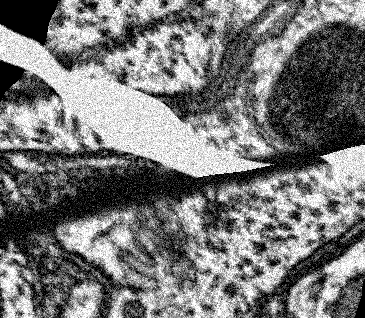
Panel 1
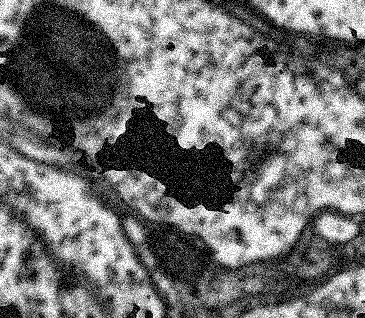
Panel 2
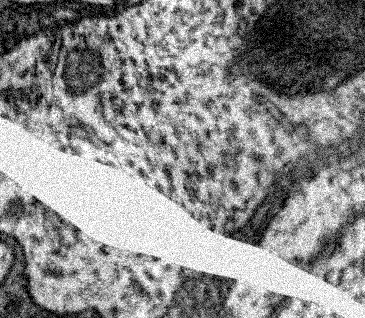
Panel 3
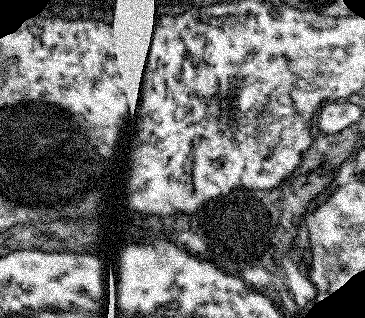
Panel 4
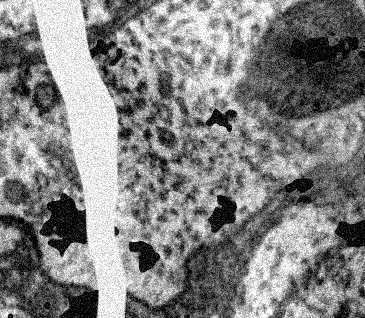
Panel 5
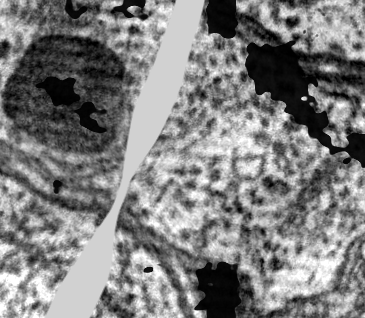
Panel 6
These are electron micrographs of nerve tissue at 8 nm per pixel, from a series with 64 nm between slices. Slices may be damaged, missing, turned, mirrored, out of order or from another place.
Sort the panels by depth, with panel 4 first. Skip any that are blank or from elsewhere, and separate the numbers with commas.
4, 2, 6, 1, 5, 3

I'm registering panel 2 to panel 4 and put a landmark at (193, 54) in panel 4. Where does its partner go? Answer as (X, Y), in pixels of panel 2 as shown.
(256, 85)

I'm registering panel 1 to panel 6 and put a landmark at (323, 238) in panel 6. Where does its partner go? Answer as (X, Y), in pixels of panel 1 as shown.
(120, 234)

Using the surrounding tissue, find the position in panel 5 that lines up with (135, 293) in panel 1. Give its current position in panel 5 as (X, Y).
(30, 196)

